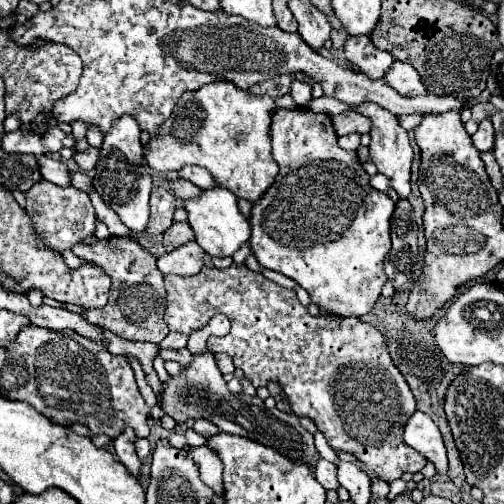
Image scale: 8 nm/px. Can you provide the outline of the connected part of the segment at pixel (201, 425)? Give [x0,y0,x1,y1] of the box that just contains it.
[194,420,220,438]

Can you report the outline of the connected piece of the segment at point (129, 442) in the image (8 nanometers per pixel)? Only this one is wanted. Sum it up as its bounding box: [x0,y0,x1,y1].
[114,428,140,476]

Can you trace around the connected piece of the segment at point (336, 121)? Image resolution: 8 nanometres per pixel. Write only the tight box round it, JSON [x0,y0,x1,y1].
[332,110,370,136]

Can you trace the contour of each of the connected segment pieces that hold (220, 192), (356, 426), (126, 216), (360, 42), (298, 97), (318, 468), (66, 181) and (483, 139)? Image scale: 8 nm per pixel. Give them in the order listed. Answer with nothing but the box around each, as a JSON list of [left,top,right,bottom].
[[182,186,250,258],[164,264,426,482],[94,116,152,232],[344,36,394,78],[290,80,312,106],[314,460,340,490],[36,156,72,186],[472,120,494,152]]

